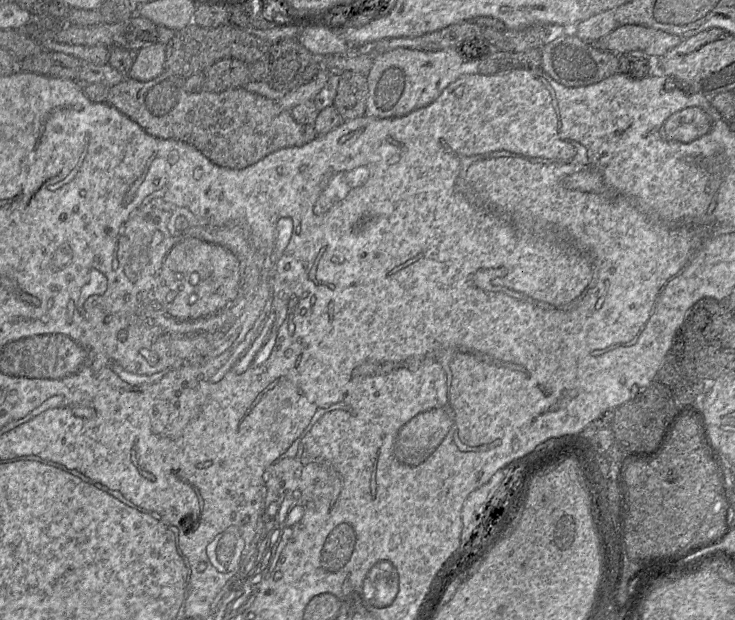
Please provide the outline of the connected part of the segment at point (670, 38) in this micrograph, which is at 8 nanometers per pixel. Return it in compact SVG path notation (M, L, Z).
M621 25L594 42L601 50L623 55L643 52L661 57L682 42L683 38L642 25Z

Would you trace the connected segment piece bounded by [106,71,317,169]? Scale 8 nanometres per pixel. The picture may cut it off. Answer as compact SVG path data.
M166 71L147 82L126 77L119 84L109 88L106 103L136 122L152 137L180 140L190 144L211 162L224 168L243 169L272 152L282 148L303 146L317 137L314 125L297 123L290 112L274 100L249 92L243 87L223 92L188 93L184 88L186 79Z

